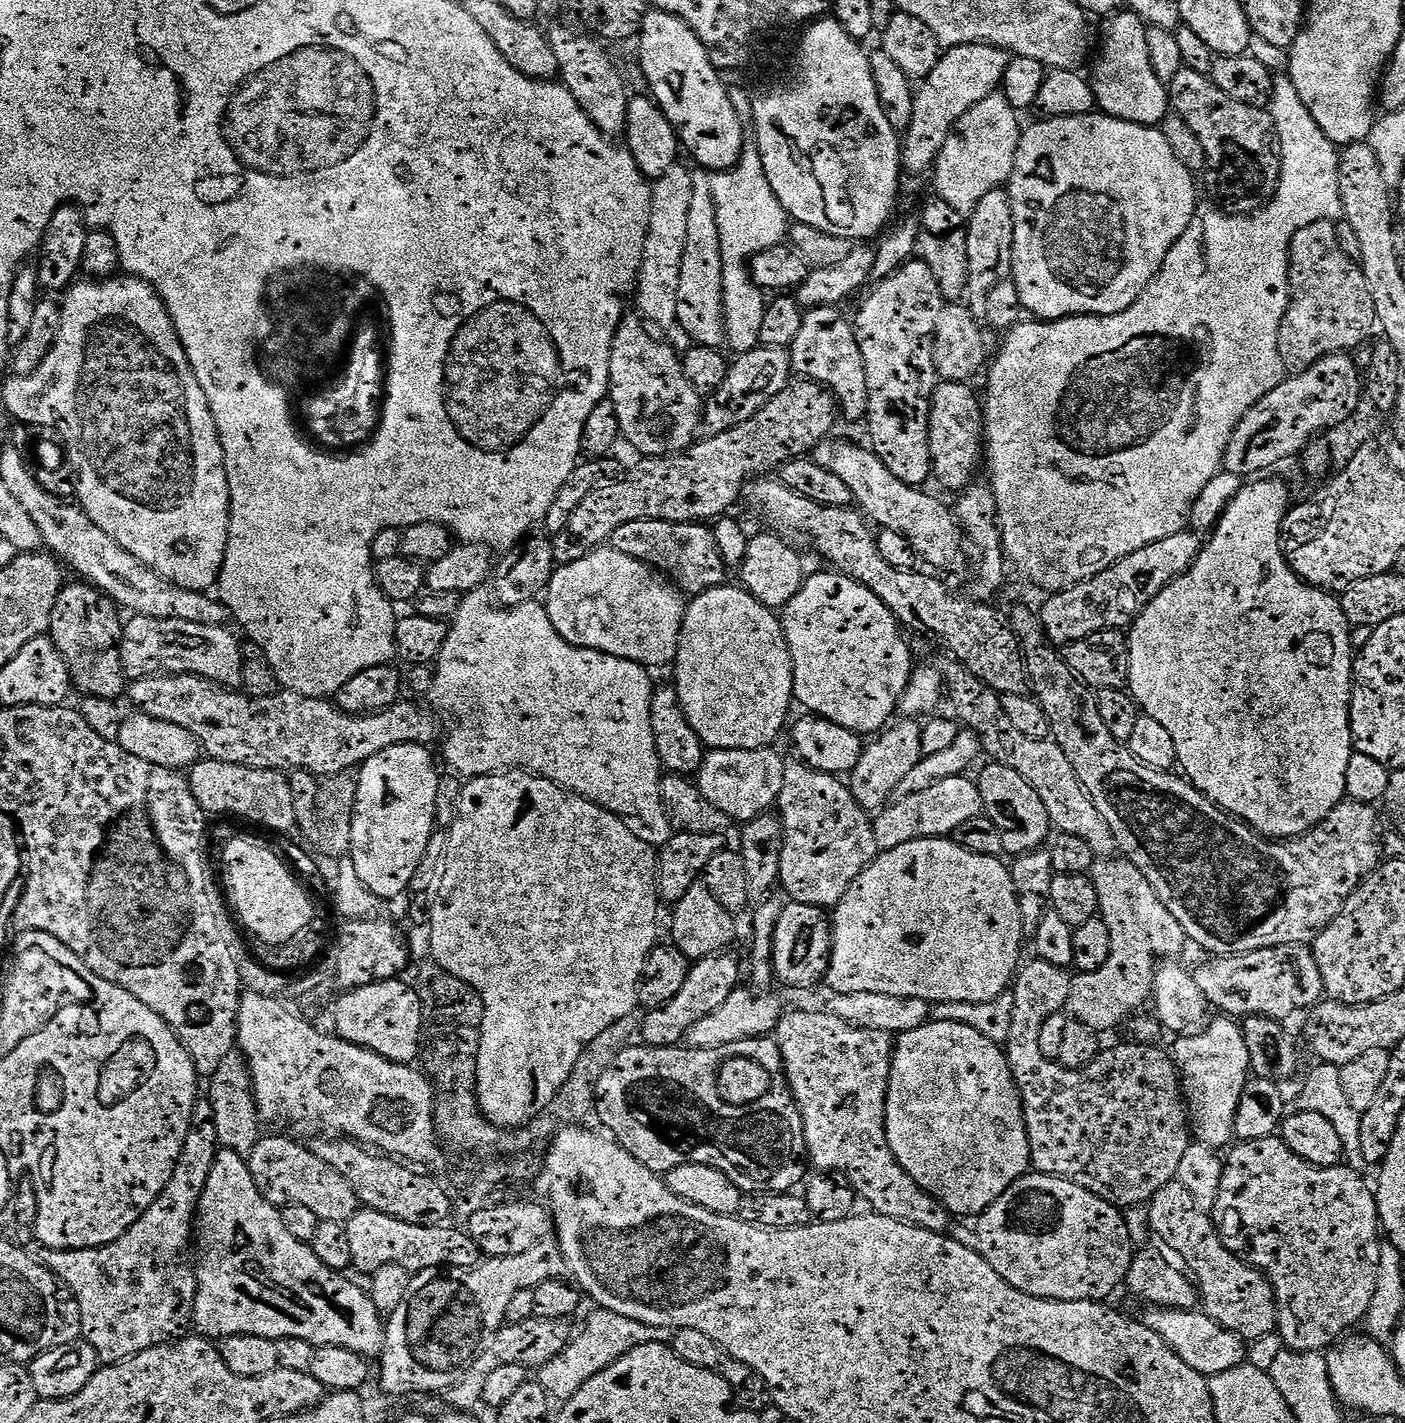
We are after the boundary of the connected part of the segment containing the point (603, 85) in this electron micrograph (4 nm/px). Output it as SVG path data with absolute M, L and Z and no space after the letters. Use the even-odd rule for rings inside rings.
M572 28L547 29L548 41L550 46L554 46L554 55L558 58L555 67L560 71L559 79L570 90L570 94L574 94L574 102L582 106L586 118L590 118L590 122L598 126L600 133L609 138L623 137L630 91L624 85L615 62L608 57L608 52L604 49L607 47L599 39L580 32L575 32Z

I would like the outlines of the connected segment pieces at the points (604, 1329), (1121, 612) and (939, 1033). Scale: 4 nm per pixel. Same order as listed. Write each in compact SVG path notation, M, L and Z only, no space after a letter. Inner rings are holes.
M600 1308L584 1324L584 1329L577 1331L569 1340L563 1350L557 1356L550 1358L538 1370L538 1379L544 1387L549 1397L553 1401L563 1402L569 1400L594 1374L606 1370L618 1358L630 1354L638 1346L647 1344L667 1344L672 1343L673 1329L650 1326L646 1322L638 1322L634 1318L626 1318L622 1314L614 1314L610 1310Z
M1195 531L1170 534L1170 538L1162 538L1158 542L1150 542L1150 546L1142 546L1142 550L1134 550L1134 554L1122 558L1089 580L1074 584L1063 592L1051 593L1047 597L1048 601L1038 608L1045 637L1053 645L1063 646L1095 632L1105 632L1108 628L1127 629L1140 611L1171 580L1177 580L1191 567L1201 547L1201 537Z
M929 1019L928 1023L909 1032L901 1032L895 1037L888 1093L884 1103L884 1125L888 1135L888 1145L894 1158L902 1166L902 1170L906 1170L906 1174L910 1174L910 1178L914 1178L914 1182L918 1182L918 1186L926 1190L926 1194L934 1197L953 1217L979 1217L980 1213L985 1212L1015 1180L1028 1175L1032 1168L1030 1142L1024 1125L1024 1108L1020 1104L1016 1084L1012 1081L1012 1071L1008 1065L1005 1049L999 1044L990 1042L990 1038L985 1038L983 1034L978 1034L978 1030L970 1030L970 1026L965 1024Z

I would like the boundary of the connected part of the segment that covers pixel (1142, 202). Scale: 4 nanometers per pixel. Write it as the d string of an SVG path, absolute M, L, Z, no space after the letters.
M1093 114L1091 116L1075 116L1074 118L1041 119L1040 124L1032 124L1020 133L1018 150L1014 158L1014 170L1008 179L1006 191L1010 198L1010 206L1014 214L1014 250L1012 251L1011 280L1018 286L1018 298L1022 298L1025 313L1032 312L1037 321L1065 320L1068 316L1113 316L1125 312L1150 286L1150 282L1158 274L1166 254L1186 234L1186 226L1194 218L1198 207L1196 200L1196 184L1194 173L1179 160L1170 150L1170 142L1160 133L1159 127L1147 124L1131 124L1113 116Z

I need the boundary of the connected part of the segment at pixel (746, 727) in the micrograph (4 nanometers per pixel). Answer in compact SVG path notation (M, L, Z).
M721 586L719 588L712 588L708 592L703 592L702 595L695 597L695 599L685 607L684 625L682 626L682 634L680 635L680 645L676 651L676 658L674 661L674 669L676 668L674 687L680 699L682 710L690 722L690 726L696 731L700 741L709 749L754 750L755 748L767 748L773 743L772 739L774 739L779 732L785 731L786 725L781 722L780 718L742 718L742 710L740 710L740 702L742 702L742 700L740 700L740 690L742 690L742 684L746 684L746 688L750 688L750 686L756 688L756 684L758 684L758 690L760 690L760 692L758 692L758 700L756 700L756 696L752 698L752 700L754 700L754 706L756 706L756 702L758 702L758 708L754 708L754 710L760 710L760 712L758 712L760 716L774 716L774 714L776 714L774 710L770 710L770 692L766 692L766 672L760 672L760 664L750 664L750 660L792 660L790 658L788 643L784 637L784 625L781 617L777 615L773 609L762 606L762 602L755 600L749 592L744 591L743 587L728 587L729 586Z

